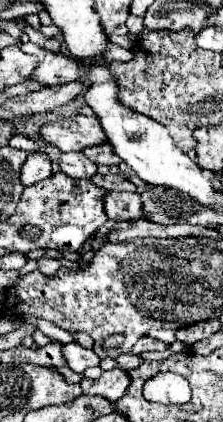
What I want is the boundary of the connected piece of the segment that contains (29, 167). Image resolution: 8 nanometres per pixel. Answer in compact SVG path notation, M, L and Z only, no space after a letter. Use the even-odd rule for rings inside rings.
M32 152L28 154L24 166L22 166L22 182L24 186L30 186L30 184L36 184L44 178L50 178L52 176L52 168L50 168L50 158L48 154L44 152Z

